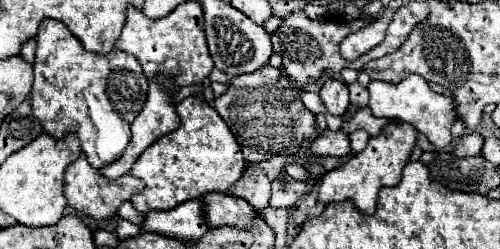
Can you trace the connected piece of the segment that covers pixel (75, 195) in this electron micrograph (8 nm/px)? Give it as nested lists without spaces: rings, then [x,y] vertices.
[[[81,154],[67,170],[65,170],[65,198],[69,202],[71,208],[75,208],[77,212],[81,214],[87,214],[95,220],[109,220],[117,214],[119,206],[125,202],[125,200],[131,200],[133,194],[141,192],[145,188],[145,182],[141,182],[139,178],[131,176],[131,174],[125,174],[121,176],[117,182],[107,182],[105,178],[99,176],[99,170],[95,170],[85,154]]]

